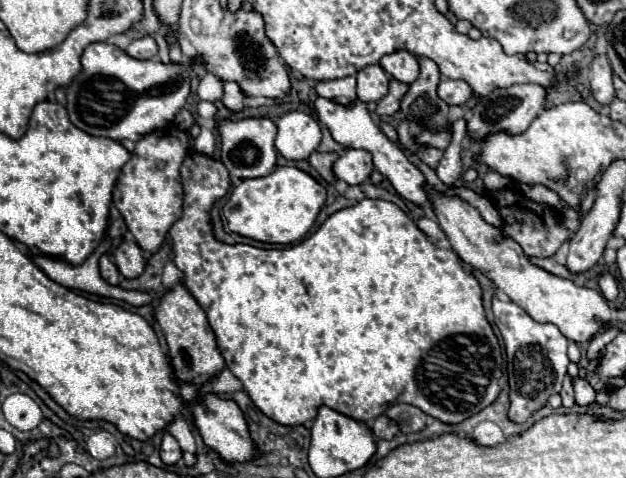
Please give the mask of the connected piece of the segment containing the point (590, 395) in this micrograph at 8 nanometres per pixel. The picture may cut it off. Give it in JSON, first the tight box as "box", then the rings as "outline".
{"box":[573,377,595,407],"outline":[[[577,377],[575,383],[573,383],[573,387],[575,387],[575,403],[577,405],[587,407],[587,405],[595,403],[595,389],[585,379]]]}

